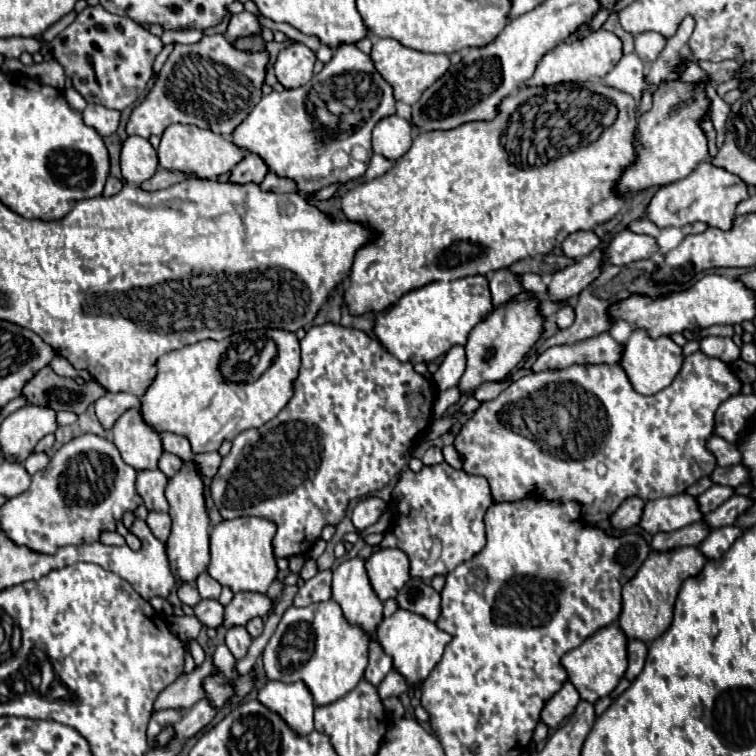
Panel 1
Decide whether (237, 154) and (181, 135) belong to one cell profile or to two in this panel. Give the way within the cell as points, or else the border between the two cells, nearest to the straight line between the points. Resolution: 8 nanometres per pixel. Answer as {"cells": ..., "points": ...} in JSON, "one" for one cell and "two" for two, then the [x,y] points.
{"cells":"one","points":[[206,153]]}

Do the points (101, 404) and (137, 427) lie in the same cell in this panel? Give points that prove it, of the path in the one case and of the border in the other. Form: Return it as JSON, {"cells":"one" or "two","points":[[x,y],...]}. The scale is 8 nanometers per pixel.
{"cells":"two","points":[[112,429],[114,423],[127,410],[130,410],[131,408],[135,408],[135,406],[140,405]]}

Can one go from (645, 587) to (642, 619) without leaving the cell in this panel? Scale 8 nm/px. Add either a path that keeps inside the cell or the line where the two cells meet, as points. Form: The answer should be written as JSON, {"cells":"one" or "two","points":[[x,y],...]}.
{"cells":"one","points":[[655,606]]}

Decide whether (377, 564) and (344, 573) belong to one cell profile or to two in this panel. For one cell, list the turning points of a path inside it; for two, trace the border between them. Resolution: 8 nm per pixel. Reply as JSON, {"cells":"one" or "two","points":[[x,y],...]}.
{"cells":"two","points":[[367,555],[366,567],[369,580],[371,580],[371,586],[375,590],[376,595],[383,601]]}

